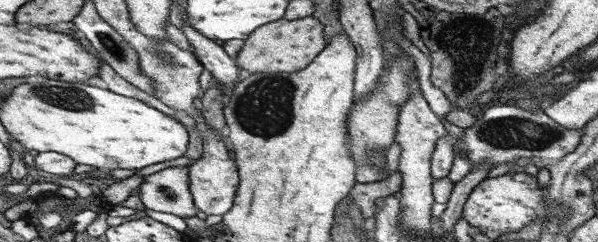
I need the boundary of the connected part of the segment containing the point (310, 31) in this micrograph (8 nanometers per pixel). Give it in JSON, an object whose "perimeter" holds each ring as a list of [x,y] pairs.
{"perimeter":[[[311,16],[295,21],[279,19],[260,26],[245,39],[244,45],[234,58],[237,67],[247,73],[291,73],[302,70],[313,61],[327,42],[323,34],[324,26]]]}

